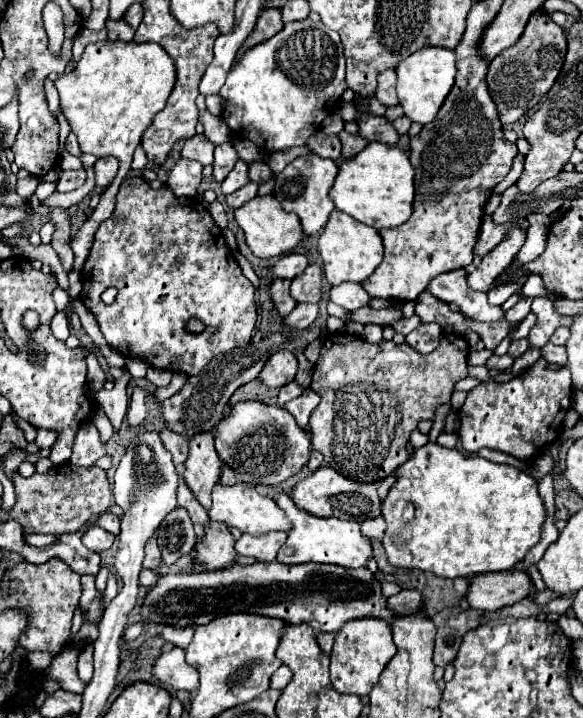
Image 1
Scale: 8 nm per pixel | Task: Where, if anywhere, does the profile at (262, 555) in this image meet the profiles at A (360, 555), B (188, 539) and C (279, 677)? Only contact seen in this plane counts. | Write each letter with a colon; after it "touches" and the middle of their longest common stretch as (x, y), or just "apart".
A: touches (281, 547)
B: apart
C: apart

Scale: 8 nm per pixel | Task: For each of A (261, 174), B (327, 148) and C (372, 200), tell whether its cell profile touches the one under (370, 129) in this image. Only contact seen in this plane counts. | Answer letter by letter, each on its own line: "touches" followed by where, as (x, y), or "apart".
A: apart
B: apart
C: touches (382, 143)

